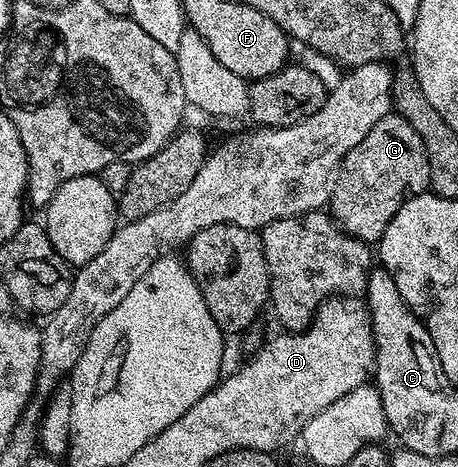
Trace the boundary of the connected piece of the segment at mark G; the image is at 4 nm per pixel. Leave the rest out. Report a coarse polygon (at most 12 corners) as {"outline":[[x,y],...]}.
{"outline":[[397,114],[342,159],[329,215],[376,242],[430,188],[424,142]]}

